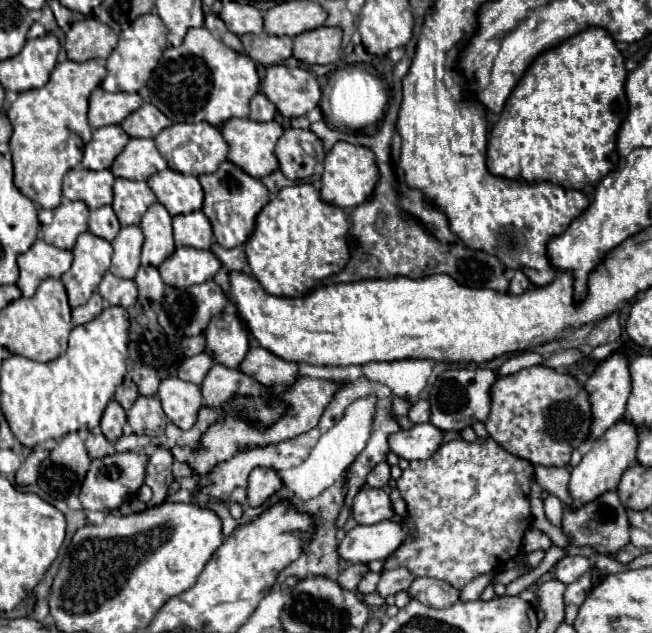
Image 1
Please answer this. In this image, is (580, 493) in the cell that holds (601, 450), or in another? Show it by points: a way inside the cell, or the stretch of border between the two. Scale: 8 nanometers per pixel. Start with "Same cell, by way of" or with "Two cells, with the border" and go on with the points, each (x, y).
Same cell, by way of (582, 488)

